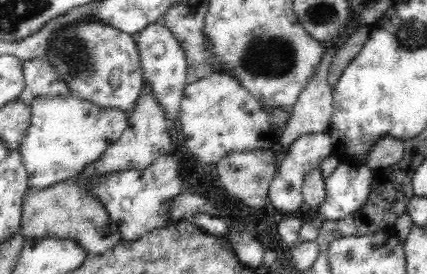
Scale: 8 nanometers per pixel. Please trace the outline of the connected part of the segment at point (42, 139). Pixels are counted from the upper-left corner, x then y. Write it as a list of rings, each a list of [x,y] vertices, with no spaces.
[[[69,95],[35,97],[28,106],[31,111],[30,125],[18,148],[28,176],[28,187],[45,189],[71,179],[83,168],[95,162],[128,127],[129,112],[116,108],[101,108],[92,102]]]

